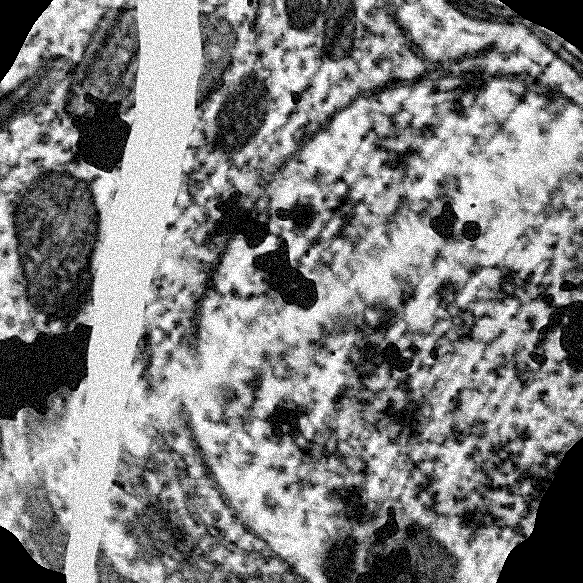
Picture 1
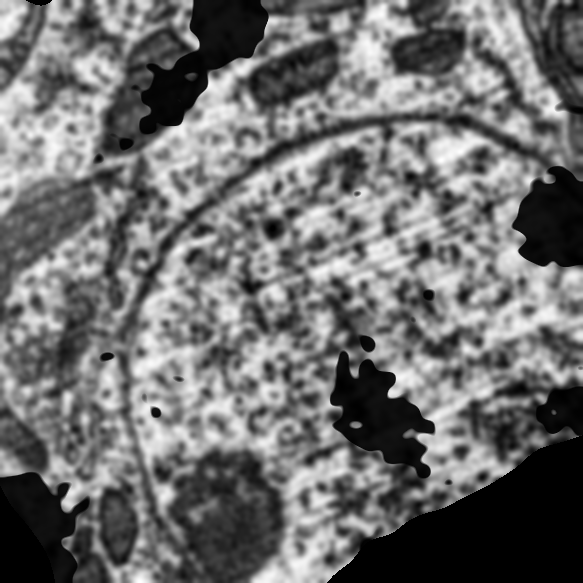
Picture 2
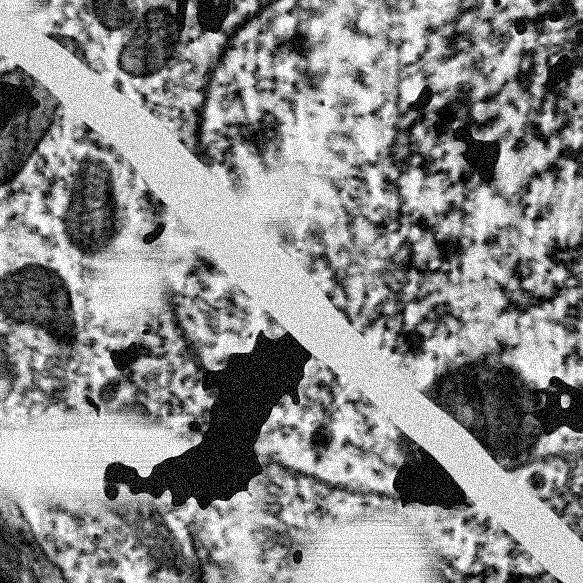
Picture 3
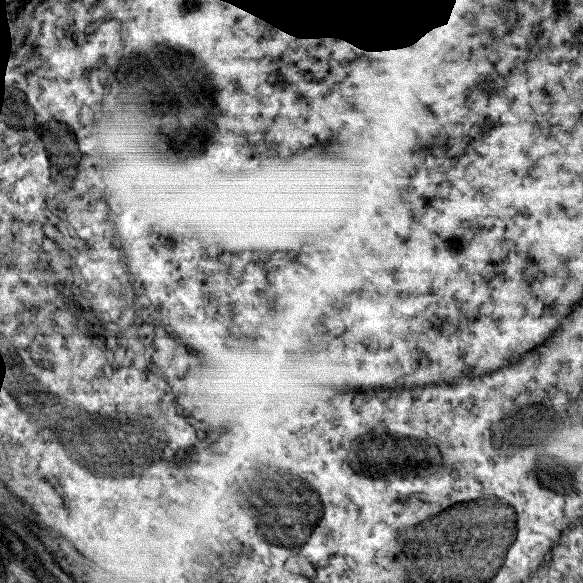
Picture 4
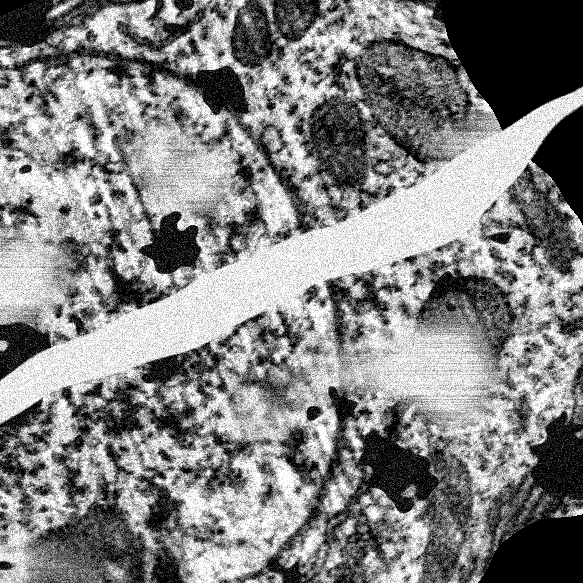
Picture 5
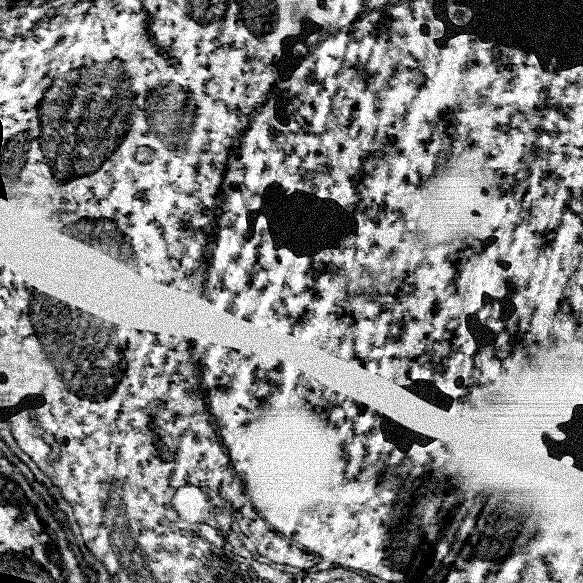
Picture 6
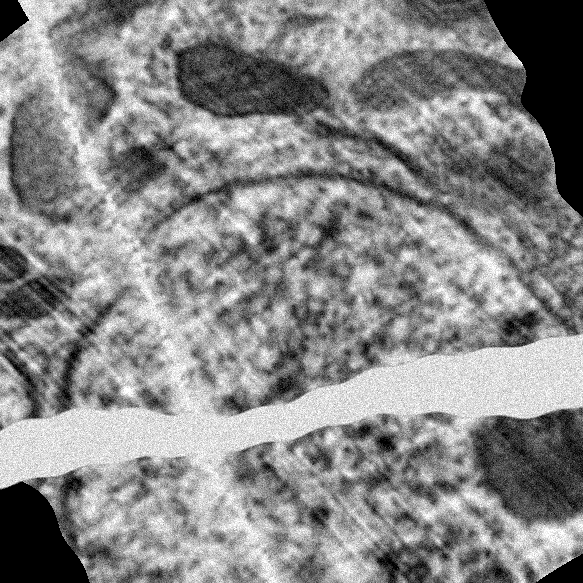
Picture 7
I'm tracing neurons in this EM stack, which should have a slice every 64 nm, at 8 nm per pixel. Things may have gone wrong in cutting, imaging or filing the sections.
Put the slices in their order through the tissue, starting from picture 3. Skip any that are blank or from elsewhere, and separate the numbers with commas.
3, 4, 2, 7, 5, 1, 6

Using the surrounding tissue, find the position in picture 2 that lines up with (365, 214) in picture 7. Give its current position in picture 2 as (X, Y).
(183, 279)

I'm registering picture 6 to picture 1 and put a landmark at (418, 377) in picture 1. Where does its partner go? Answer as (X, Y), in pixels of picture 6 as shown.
(451, 303)

